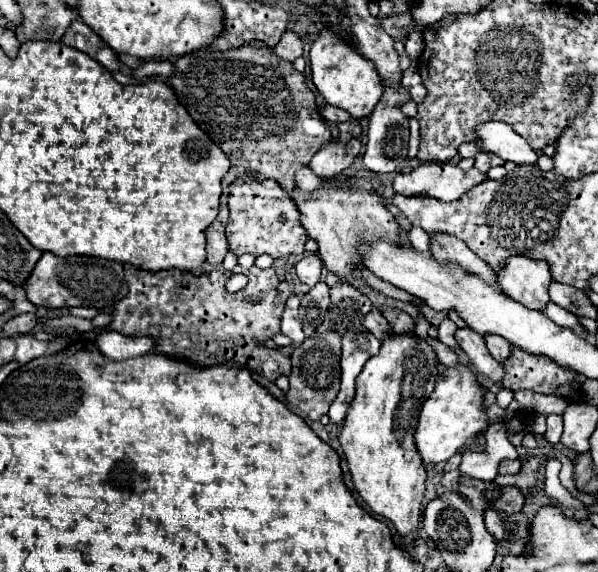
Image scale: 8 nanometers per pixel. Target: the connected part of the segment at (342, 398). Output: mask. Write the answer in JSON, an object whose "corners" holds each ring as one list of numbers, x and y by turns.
{"corners":[[371,332,345,334,341,340,341,390,329,408,329,418,337,424,345,420,349,402,355,396,355,378,361,374,365,362,375,356,381,342]]}

